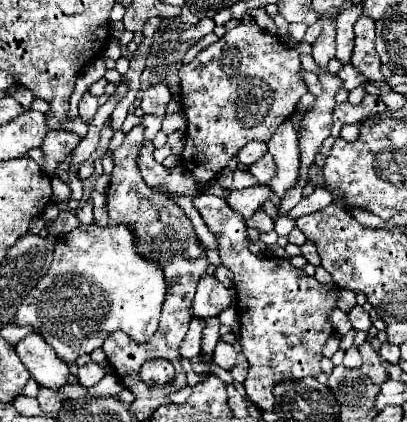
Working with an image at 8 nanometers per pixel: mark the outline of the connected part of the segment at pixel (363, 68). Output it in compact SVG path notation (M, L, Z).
M360 16L354 24L356 32L356 48L352 54L352 66L356 66L368 80L386 82L380 72L380 56L374 48L374 20L368 16Z

